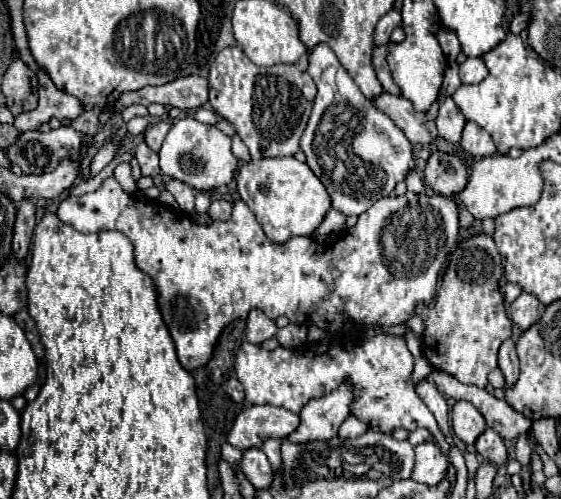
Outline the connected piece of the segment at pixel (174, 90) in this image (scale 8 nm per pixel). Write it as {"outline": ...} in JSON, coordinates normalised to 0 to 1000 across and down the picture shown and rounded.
{"outline":[[[335,150],[285,174],[257,174],[250,182],[221,186],[200,210],[207,222],[239,206],[250,206],[257,214],[264,214],[267,206],[289,206],[317,218],[353,218],[367,202],[371,202],[371,162],[353,150]]]}

